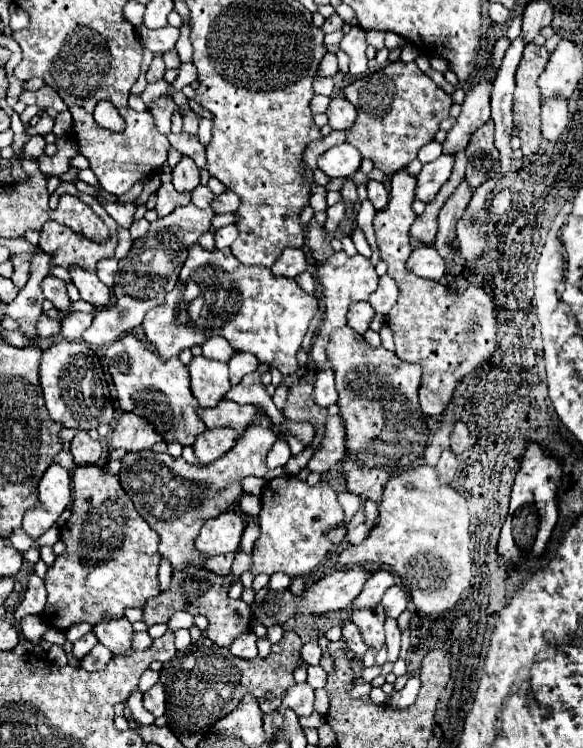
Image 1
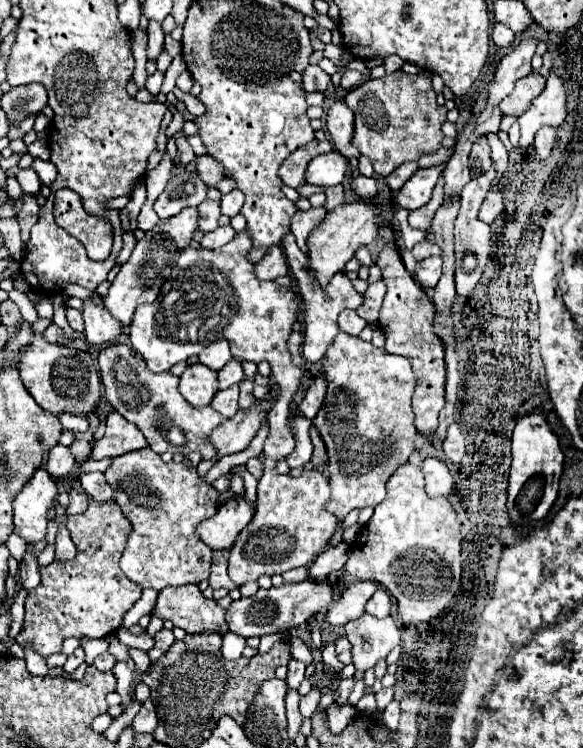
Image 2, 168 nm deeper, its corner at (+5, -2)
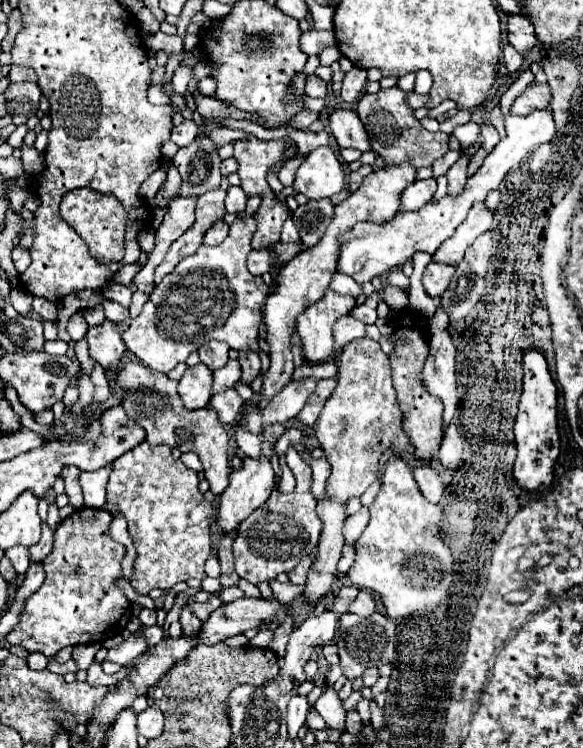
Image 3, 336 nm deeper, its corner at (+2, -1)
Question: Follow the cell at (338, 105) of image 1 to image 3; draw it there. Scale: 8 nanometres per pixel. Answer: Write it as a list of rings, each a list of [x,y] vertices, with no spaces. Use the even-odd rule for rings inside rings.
[[[337,109],[329,117],[331,133],[335,135],[339,147],[353,147],[359,151],[371,151],[369,135],[353,109]]]

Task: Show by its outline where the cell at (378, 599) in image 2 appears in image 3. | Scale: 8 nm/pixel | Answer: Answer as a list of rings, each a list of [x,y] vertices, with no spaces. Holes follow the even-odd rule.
[[[361,589],[359,595],[353,599],[353,603],[349,605],[349,613],[361,615],[361,617],[369,617],[375,613],[375,599],[371,597],[369,591]]]

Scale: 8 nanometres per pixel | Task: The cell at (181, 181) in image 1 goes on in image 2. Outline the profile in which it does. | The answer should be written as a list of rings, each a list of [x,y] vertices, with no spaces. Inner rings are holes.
[[[182,132],[176,134],[176,142],[178,142],[178,162],[182,166],[188,166],[194,160],[194,150],[190,148],[190,144],[186,142],[186,136]]]

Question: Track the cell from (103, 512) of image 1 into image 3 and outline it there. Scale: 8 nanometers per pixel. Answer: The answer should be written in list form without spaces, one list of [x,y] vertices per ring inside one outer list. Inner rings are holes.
[[[83,507],[73,511],[65,521],[59,523],[55,531],[53,551],[43,559],[47,577],[43,585],[33,595],[27,597],[19,623],[13,627],[13,631],[5,635],[7,643],[21,645],[29,653],[39,651],[45,657],[55,657],[63,647],[73,647],[81,643],[101,643],[125,631],[127,621],[131,617],[131,603],[113,583],[117,577],[121,577],[121,559],[125,555],[125,547],[107,535],[111,519],[113,519],[111,513],[105,509]]]

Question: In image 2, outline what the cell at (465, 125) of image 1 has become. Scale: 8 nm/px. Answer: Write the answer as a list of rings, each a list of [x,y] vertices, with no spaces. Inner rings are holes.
[[[488,134],[488,142],[490,142],[491,146],[491,159],[496,162],[497,176],[493,184],[493,186],[496,186],[507,170],[508,152],[506,152],[504,144],[500,142],[500,138],[496,134]]]

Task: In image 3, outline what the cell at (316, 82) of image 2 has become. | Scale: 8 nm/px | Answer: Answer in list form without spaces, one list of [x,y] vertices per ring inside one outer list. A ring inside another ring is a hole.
[[[315,75],[307,77],[305,95],[309,95],[309,97],[325,97],[325,93],[327,93],[327,83],[325,83],[325,81],[321,81],[321,79],[315,77]]]

